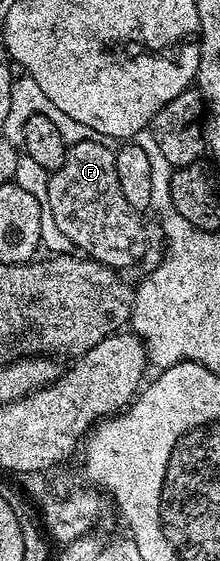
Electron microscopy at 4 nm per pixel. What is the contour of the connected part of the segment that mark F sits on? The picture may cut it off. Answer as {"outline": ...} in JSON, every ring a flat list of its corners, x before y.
{"outline":[[90,141,75,143,68,148,63,165,58,171,48,176,49,184,45,187,44,202,47,204,47,215,53,218,57,231,65,239,70,239,78,247,82,256,106,263,114,269,133,267,145,255,145,223,138,212,123,197,117,172,117,153,111,146,104,147,104,142]]}

